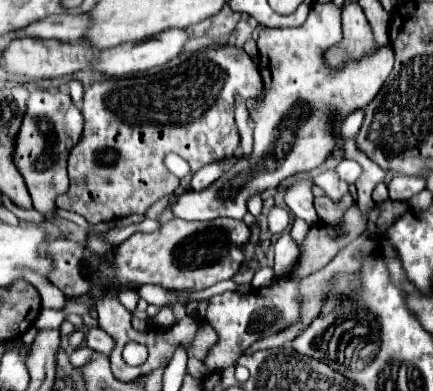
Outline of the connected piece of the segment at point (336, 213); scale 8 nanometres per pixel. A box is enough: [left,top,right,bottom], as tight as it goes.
[314,194,352,224]

